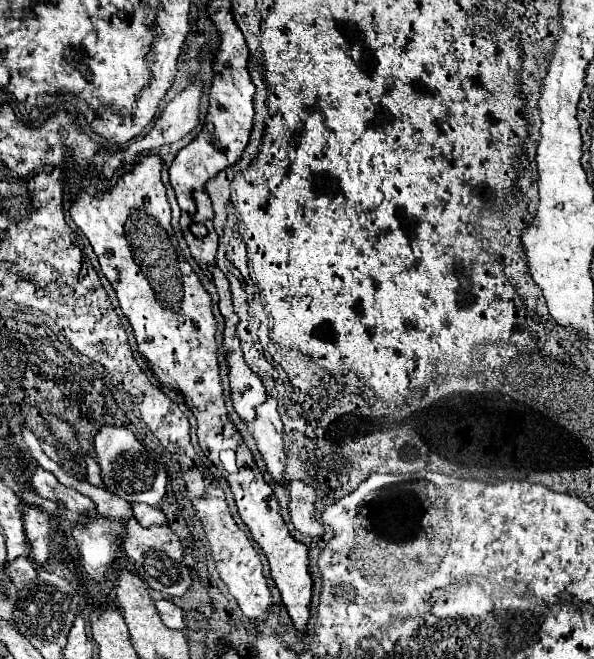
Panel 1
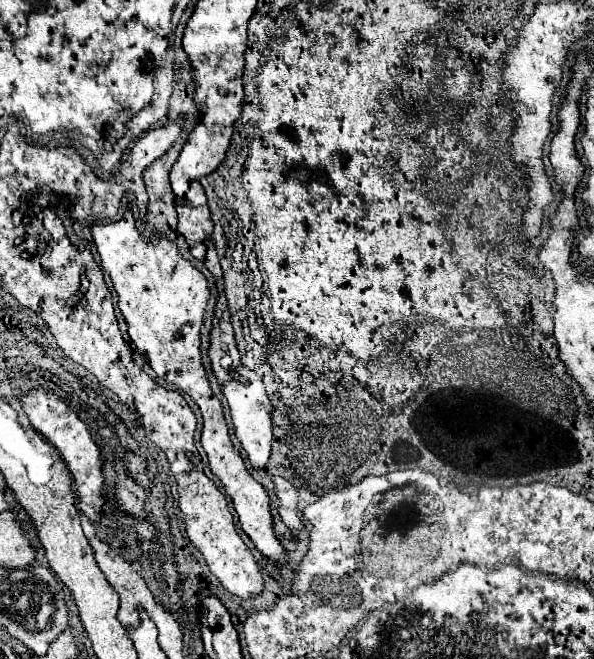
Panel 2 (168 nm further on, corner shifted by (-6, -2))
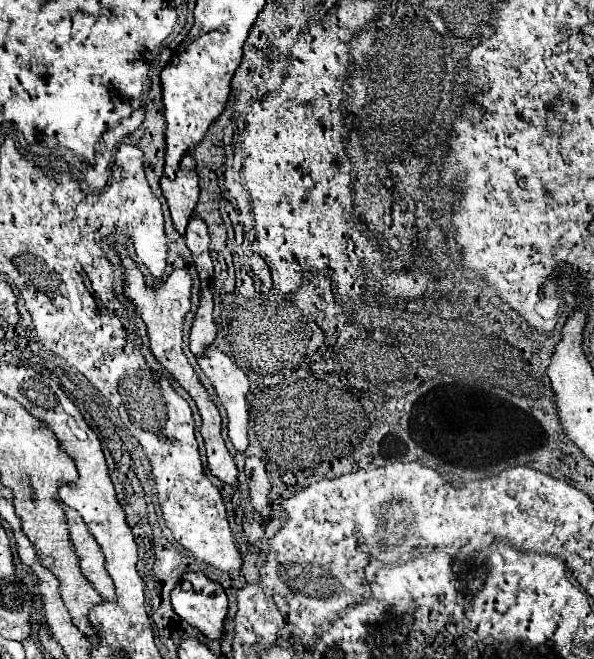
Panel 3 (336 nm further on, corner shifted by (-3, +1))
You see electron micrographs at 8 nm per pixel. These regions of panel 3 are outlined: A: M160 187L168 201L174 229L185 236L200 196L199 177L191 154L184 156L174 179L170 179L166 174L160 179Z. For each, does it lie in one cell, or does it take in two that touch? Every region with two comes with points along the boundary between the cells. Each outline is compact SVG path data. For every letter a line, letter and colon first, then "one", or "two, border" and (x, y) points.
A: one

